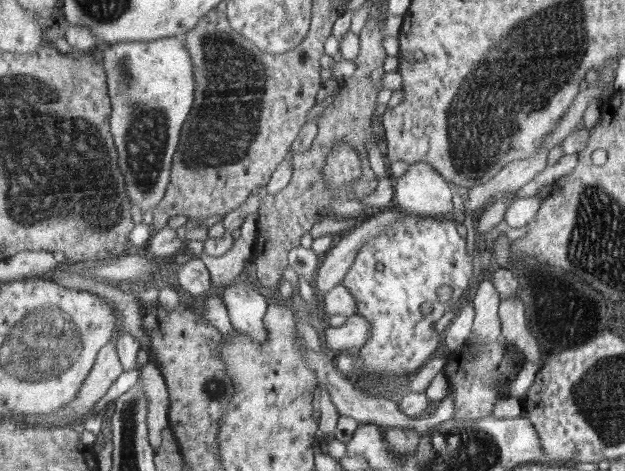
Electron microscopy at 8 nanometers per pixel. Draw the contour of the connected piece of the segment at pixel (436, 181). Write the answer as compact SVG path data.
M431 164L411 165L405 176L397 178L393 190L393 199L407 213L442 218L453 210L456 188Z

